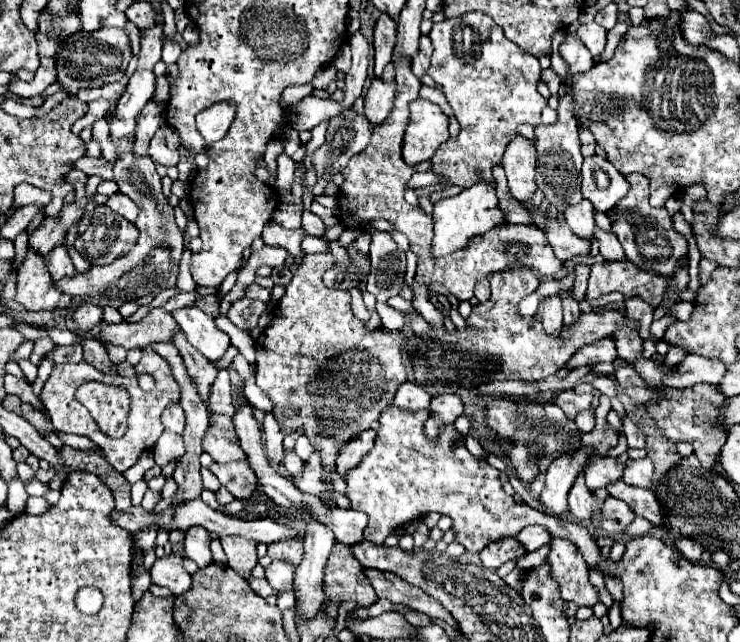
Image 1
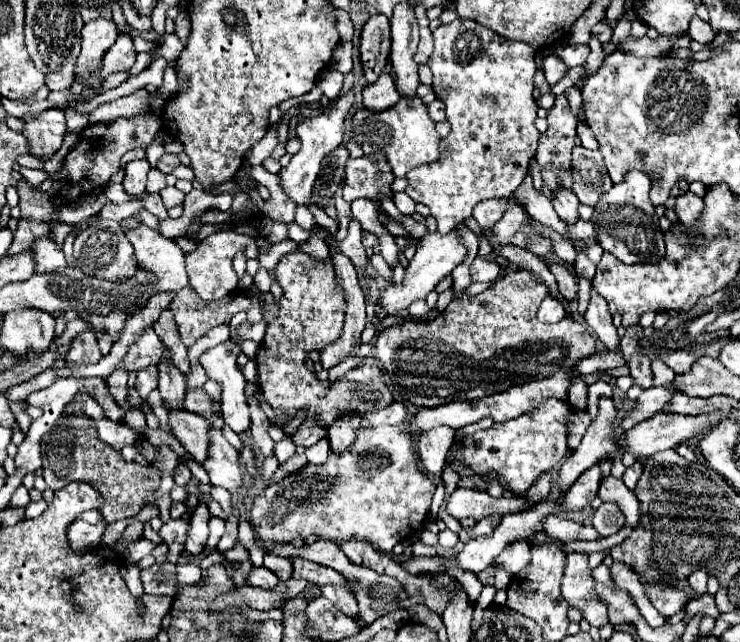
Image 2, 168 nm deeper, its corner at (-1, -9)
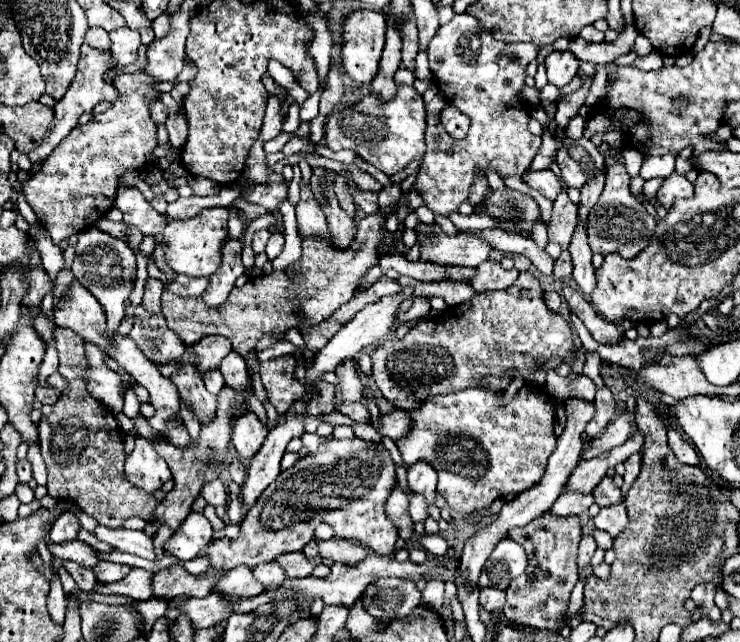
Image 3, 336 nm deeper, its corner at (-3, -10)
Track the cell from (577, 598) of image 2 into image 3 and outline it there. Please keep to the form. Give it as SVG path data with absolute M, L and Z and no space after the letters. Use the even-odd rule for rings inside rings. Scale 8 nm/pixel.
M582 536L582 540L580 540L580 552L578 552L578 568L590 564L590 558L592 558L594 550L596 550L594 538L592 536Z

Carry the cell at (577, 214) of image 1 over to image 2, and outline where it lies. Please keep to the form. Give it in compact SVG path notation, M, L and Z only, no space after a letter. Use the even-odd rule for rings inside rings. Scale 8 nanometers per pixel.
M566 189L558 191L556 197L554 197L554 201L552 201L552 205L554 205L556 213L558 213L568 225L574 225L574 223L580 219L580 215L578 215L578 205L580 205L580 201L578 201L578 197L576 197L572 191L566 191Z

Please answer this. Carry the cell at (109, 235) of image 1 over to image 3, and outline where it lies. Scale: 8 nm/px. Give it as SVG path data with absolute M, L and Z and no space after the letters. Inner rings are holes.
M90 228L80 232L78 244L76 244L76 258L72 264L74 278L96 296L96 300L102 304L106 314L106 326L108 326L108 338L112 340L120 320L124 318L124 302L128 300L134 278L136 278L136 256L130 250L130 246L124 240L112 238L106 232L100 232L98 228Z

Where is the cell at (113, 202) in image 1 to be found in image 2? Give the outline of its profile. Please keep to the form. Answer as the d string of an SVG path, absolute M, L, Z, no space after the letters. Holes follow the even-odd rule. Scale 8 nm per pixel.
M144 223L126 229L126 237L136 249L138 265L156 275L158 291L180 291L188 285L184 251L174 239L166 239Z

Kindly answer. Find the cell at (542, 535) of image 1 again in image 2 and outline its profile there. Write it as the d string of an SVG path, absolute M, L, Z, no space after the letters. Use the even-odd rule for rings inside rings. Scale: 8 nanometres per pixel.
M516 541L510 543L510 547L506 547L498 559L494 559L494 565L504 565L510 573L518 575L518 571L522 571L522 567L526 567L530 563L530 555L532 555L532 545L528 541Z

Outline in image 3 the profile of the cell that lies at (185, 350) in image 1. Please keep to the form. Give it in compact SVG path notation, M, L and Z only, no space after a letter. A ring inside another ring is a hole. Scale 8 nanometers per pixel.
M146 278L146 286L144 286L144 300L142 306L148 312L160 312L160 294L162 294L162 282L156 278Z

